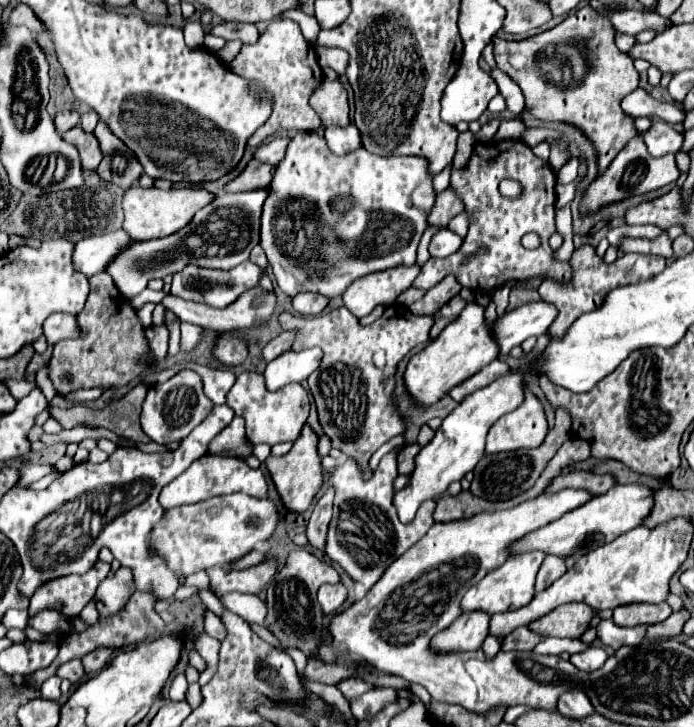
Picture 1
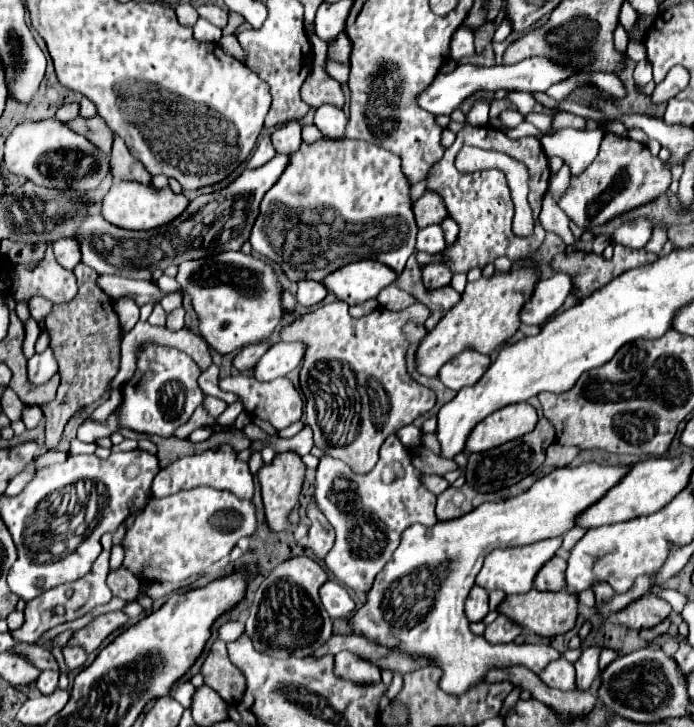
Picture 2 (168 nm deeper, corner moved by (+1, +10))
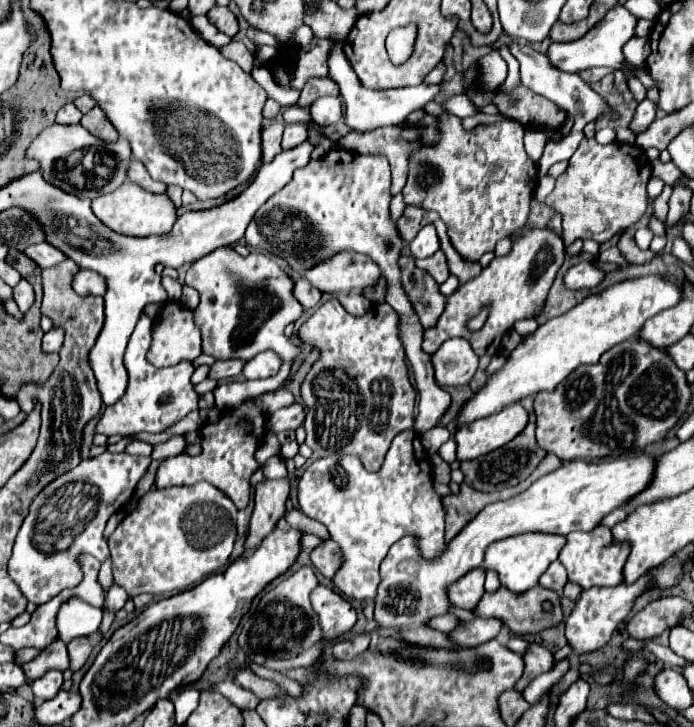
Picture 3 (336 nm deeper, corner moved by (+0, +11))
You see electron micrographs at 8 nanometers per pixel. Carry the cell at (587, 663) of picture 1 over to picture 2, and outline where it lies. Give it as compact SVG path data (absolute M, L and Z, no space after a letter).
M596 646L582 650L580 660L574 664L576 666L576 690L586 692L592 686L598 674L598 656L600 656L600 648Z

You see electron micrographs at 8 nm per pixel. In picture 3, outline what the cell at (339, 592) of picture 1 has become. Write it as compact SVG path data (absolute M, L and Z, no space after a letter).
M319 585L311 593L311 603L313 609L319 613L323 639L333 639L349 631L357 621L357 613L349 603L349 599L345 599L341 593L337 593L331 587Z

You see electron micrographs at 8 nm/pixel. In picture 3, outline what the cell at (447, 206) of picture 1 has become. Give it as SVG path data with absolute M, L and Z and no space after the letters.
M409 205L405 209L405 213L401 215L401 219L397 221L397 229L399 229L403 241L411 243L421 227L425 227L427 223L433 223L437 219L439 219L439 215L435 211L427 211L427 209L419 209L415 205Z

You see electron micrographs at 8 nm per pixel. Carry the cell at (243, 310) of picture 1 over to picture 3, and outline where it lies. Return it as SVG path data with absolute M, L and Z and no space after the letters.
M79 271L73 279L73 289L79 295L103 295L105 293L105 281L95 271Z

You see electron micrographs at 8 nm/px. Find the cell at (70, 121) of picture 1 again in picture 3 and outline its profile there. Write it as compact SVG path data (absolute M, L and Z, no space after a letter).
M69 101L67 105L63 105L57 113L57 119L55 123L63 123L63 125L73 125L73 123L79 123L83 117L83 113Z

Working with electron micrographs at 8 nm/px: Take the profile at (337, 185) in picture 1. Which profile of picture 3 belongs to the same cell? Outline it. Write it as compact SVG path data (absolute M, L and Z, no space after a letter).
M331 149L329 155L321 157L321 159L311 159L305 167L297 169L293 175L293 181L289 181L279 193L275 193L265 205L261 205L261 209L255 213L253 221L247 227L245 233L245 241L247 245L251 245L253 249L259 251L269 251L271 255L277 255L281 259L285 259L289 263L289 267L293 271L305 273L307 269L313 269L317 265L317 261L325 261L327 257L333 257L335 253L343 251L343 249L353 249L357 253L369 255L383 271L383 277L387 281L387 293L385 293L385 301L397 309L399 317L401 317L401 325L399 325L399 339L403 343L403 349L407 353L407 359L413 367L415 373L415 381L417 381L417 389L419 389L419 417L415 419L415 431L417 433L425 433L431 427L437 425L437 421L441 419L441 415L447 411L451 397L445 389L441 389L435 383L435 375L433 375L433 365L431 365L431 355L423 351L421 343L423 343L423 333L425 327L419 321L419 315L415 313L403 285L401 285L401 267L399 267L399 257L401 257L401 249L403 249L403 239L399 237L399 229L397 223L391 219L391 171L387 165L387 157L383 155L361 155L361 153L351 153L347 149Z

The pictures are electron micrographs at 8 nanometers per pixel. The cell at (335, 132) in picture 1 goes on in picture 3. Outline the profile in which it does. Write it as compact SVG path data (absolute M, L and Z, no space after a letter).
M319 97L313 105L311 105L311 119L321 125L333 125L343 117L343 107L341 107L341 99L339 97Z

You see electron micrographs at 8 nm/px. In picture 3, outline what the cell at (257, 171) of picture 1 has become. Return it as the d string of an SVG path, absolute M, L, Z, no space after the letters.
M281 119L265 121L263 127L263 163L269 163L275 159L275 155L281 151L281 133L283 133Z

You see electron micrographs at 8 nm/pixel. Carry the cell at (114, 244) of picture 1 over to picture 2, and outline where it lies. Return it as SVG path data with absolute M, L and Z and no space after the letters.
M62 238L52 242L52 250L56 262L60 266L66 266L66 270L72 270L78 264L78 242L74 242L74 238Z

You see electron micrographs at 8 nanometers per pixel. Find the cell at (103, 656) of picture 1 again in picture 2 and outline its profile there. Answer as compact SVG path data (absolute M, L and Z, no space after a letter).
M64 646L62 648L62 656L64 656L64 662L70 670L76 670L80 668L84 662L86 662L86 652L82 648L72 648L72 646Z

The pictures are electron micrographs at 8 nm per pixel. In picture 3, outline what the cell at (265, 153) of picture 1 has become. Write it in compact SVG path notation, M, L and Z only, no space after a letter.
M287 125L283 131L283 149L291 149L307 141L307 127L305 125Z

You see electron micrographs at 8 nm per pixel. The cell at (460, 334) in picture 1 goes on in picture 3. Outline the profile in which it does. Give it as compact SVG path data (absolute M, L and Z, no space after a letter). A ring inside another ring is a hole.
M551 229L521 231L509 255L495 257L473 281L463 283L453 295L447 297L445 311L439 317L437 325L425 331L423 349L433 355L447 339L467 337L479 357L485 355L489 347L495 353L499 349L503 333L509 331L515 321L535 319L543 311L551 283L563 263L563 249L565 249L563 241ZM483 305L487 305L487 311L489 311L489 317L483 329L469 331L467 321L475 317L475 313L479 313Z

